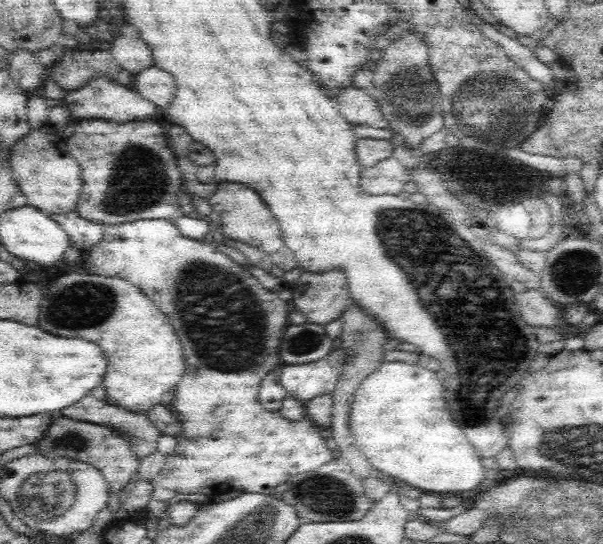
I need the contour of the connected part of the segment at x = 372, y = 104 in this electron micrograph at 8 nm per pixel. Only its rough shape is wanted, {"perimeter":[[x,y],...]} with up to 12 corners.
{"perimeter":[[343,87],[335,100],[350,124],[389,128],[367,90]]}

